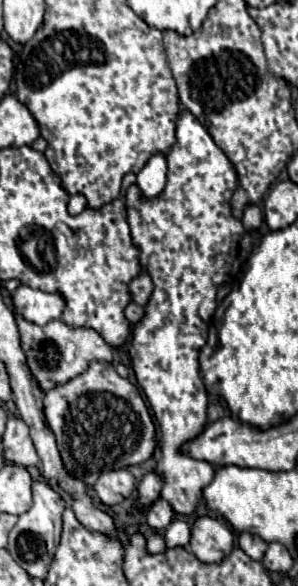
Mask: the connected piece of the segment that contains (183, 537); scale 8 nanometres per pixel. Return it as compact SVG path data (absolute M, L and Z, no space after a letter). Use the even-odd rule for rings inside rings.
M174 519L166 531L164 531L164 539L166 539L166 547L184 547L190 541L190 525Z

